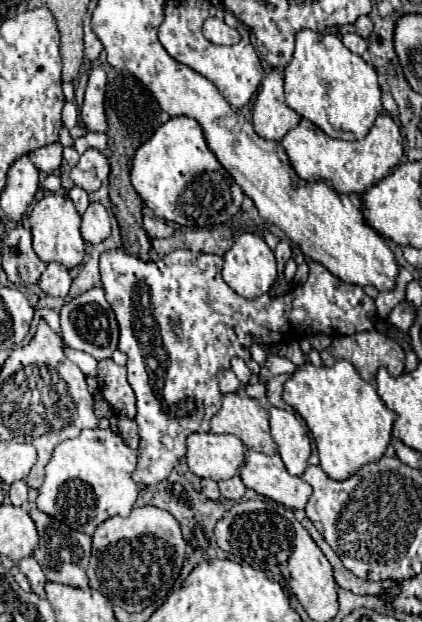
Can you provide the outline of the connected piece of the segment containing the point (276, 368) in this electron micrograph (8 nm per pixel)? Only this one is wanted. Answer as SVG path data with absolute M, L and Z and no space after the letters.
M270 354L266 360L267 364L261 366L261 368L267 369L272 372L274 375L280 374L293 374L297 367L291 361L282 357L274 357L273 354Z

